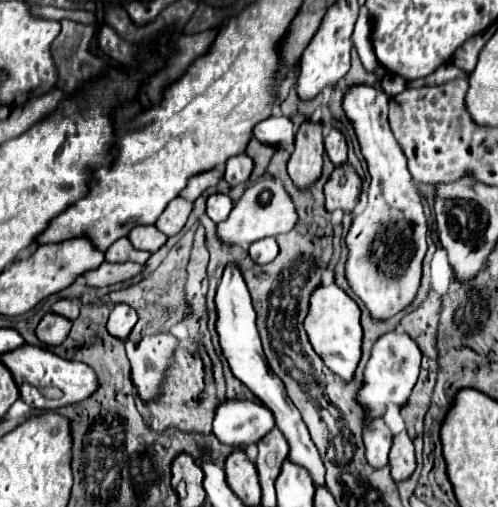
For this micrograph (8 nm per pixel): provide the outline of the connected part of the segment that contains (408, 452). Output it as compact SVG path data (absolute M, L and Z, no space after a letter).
M401 431L393 437L389 467L391 467L393 481L403 481L415 471L415 451L411 439L407 437L407 431Z

